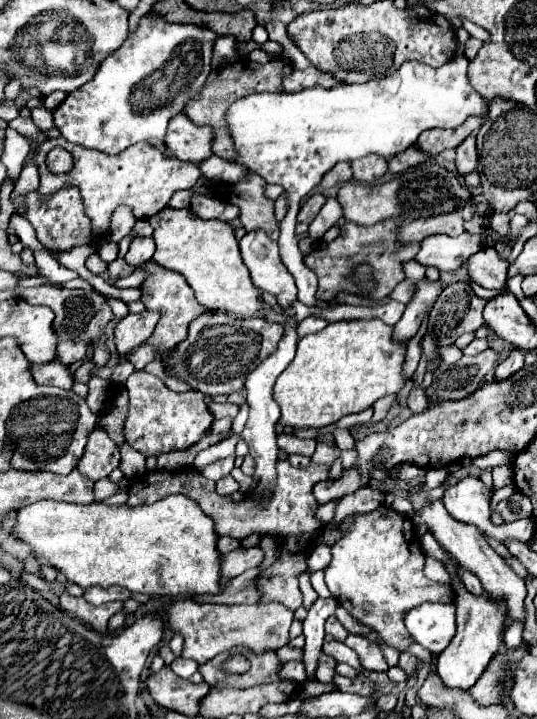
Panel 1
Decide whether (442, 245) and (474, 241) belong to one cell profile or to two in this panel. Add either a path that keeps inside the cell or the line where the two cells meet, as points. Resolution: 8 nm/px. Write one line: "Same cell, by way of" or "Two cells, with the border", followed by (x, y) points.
Same cell, by way of (458, 246)

